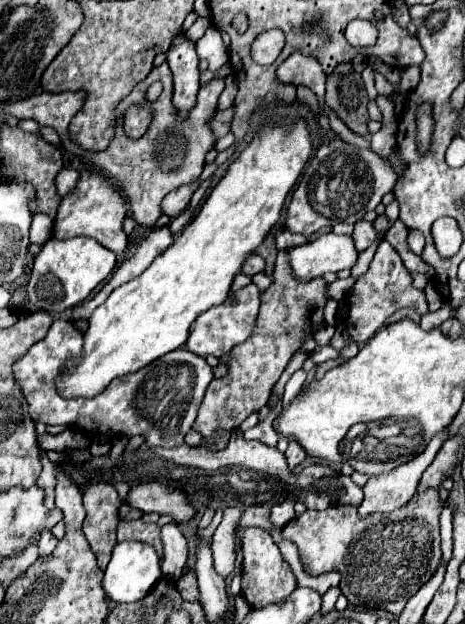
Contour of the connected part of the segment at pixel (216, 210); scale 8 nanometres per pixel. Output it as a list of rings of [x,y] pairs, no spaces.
[[[305,120],[287,126],[265,124],[255,140],[243,148],[239,158],[231,162],[225,178],[211,190],[209,198],[201,206],[195,220],[183,228],[181,236],[169,246],[151,266],[127,284],[121,284],[111,296],[91,314],[89,328],[83,334],[83,354],[75,360],[67,360],[57,376],[57,392],[67,398],[93,398],[103,392],[111,380],[123,378],[123,374],[137,372],[163,354],[177,350],[189,336],[189,326],[205,310],[225,302],[235,274],[241,270],[245,258],[265,240],[267,232],[279,220],[287,192],[299,178],[307,158],[313,154],[309,128]]]

